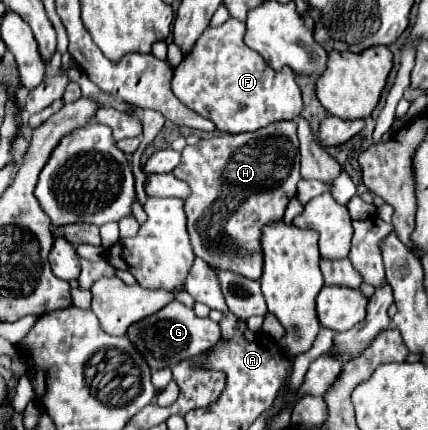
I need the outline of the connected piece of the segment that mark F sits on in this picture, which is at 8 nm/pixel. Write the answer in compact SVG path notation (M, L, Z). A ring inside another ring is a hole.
M229 18L219 27L209 27L193 49L175 67L171 91L189 109L211 119L223 133L245 133L275 121L297 119L303 109L301 89L291 71L273 71L263 57L243 41L245 23Z

